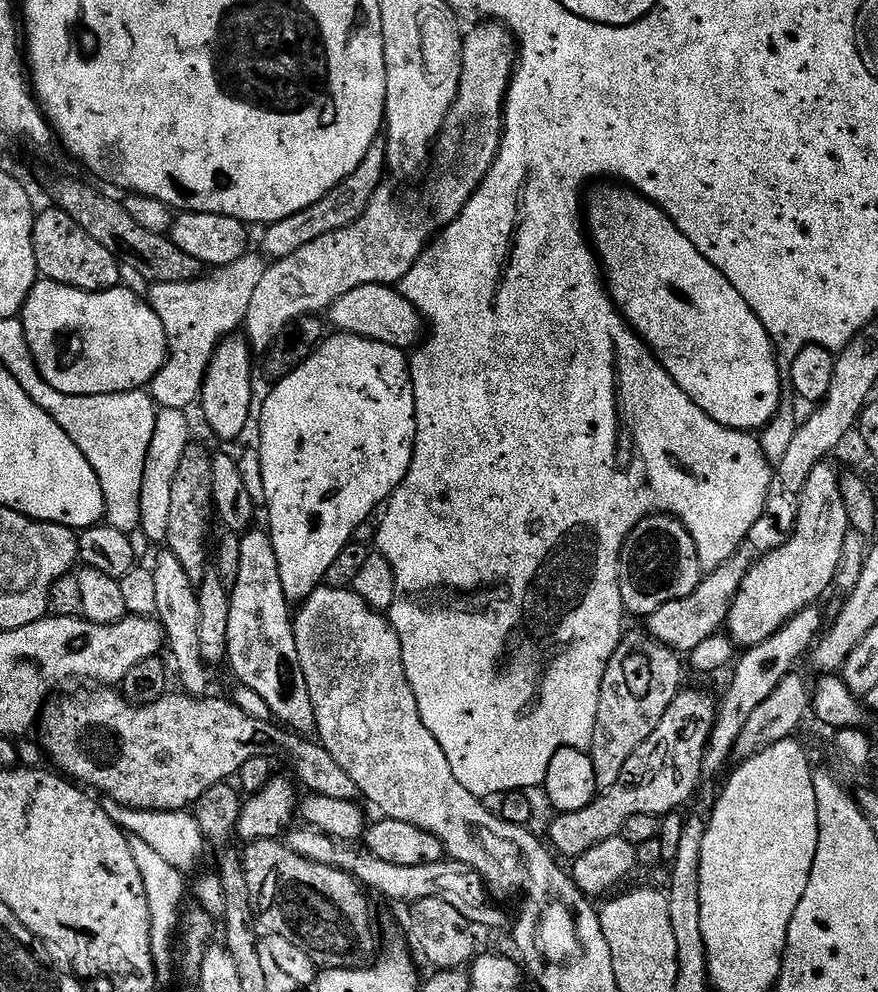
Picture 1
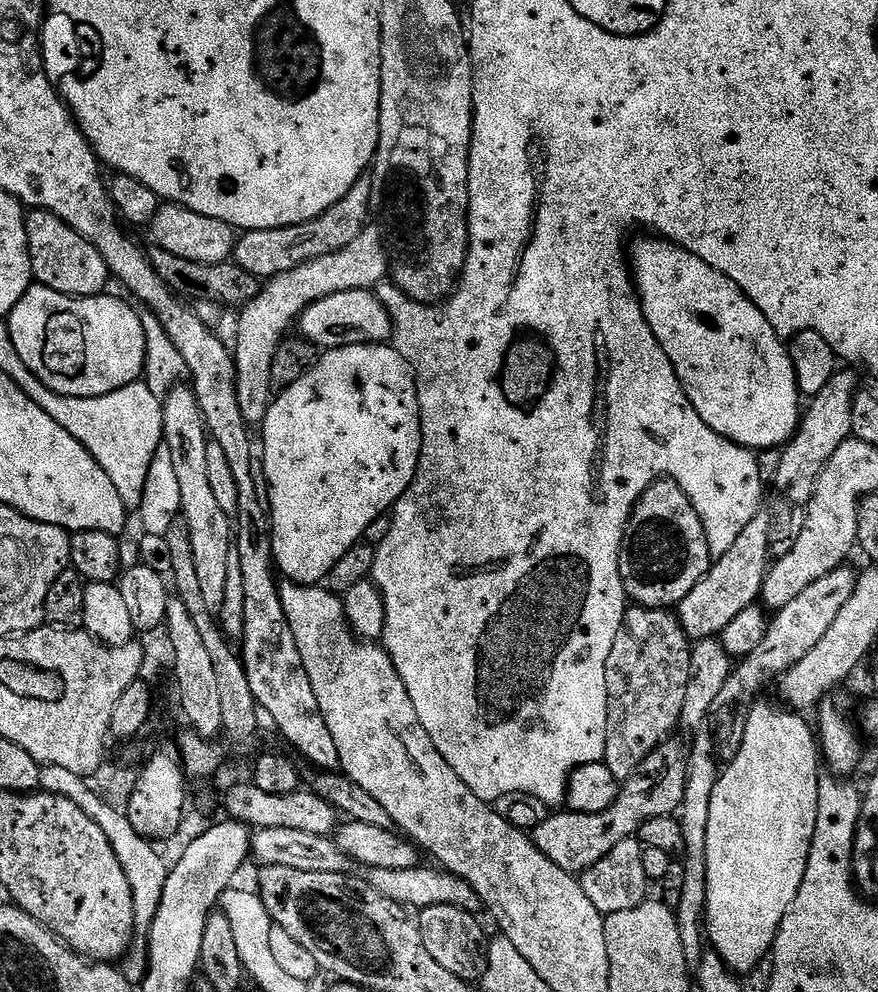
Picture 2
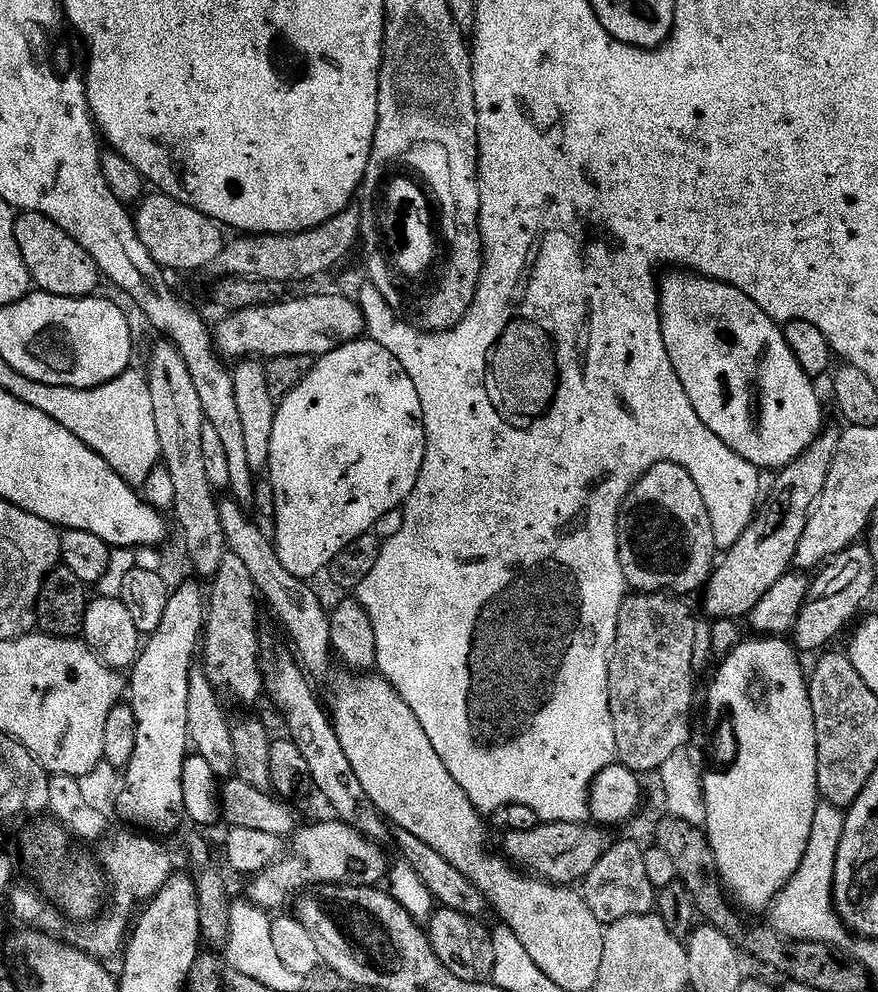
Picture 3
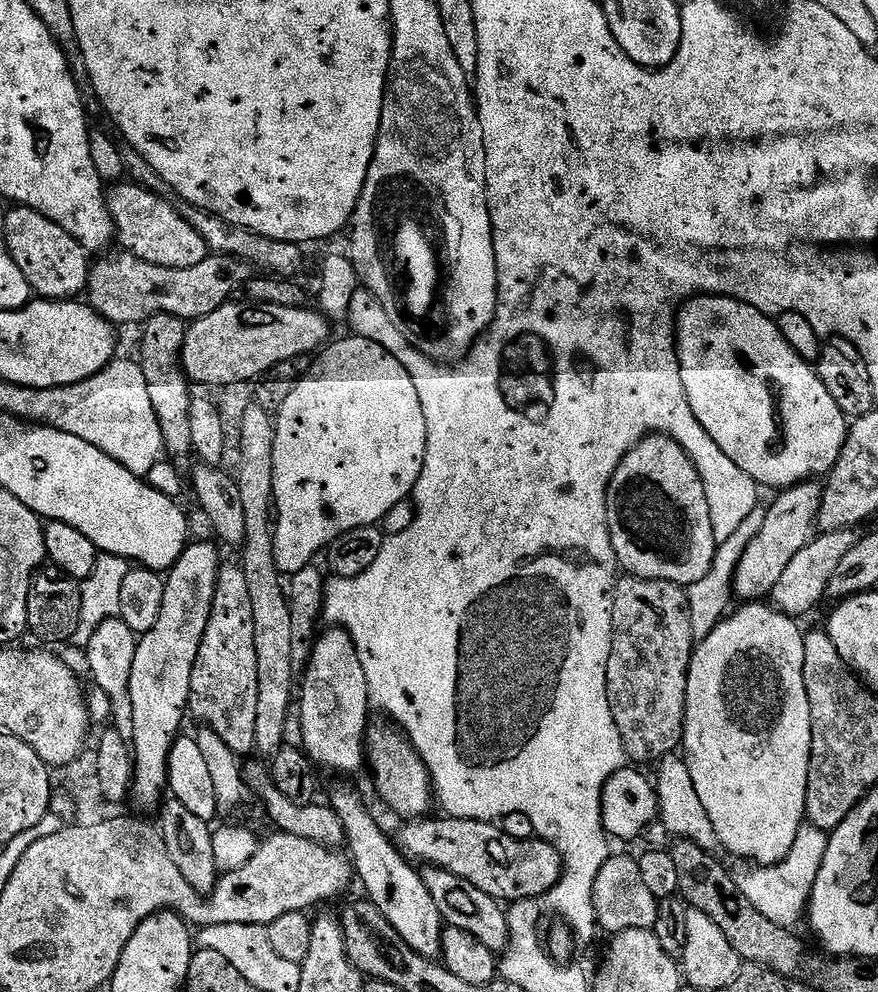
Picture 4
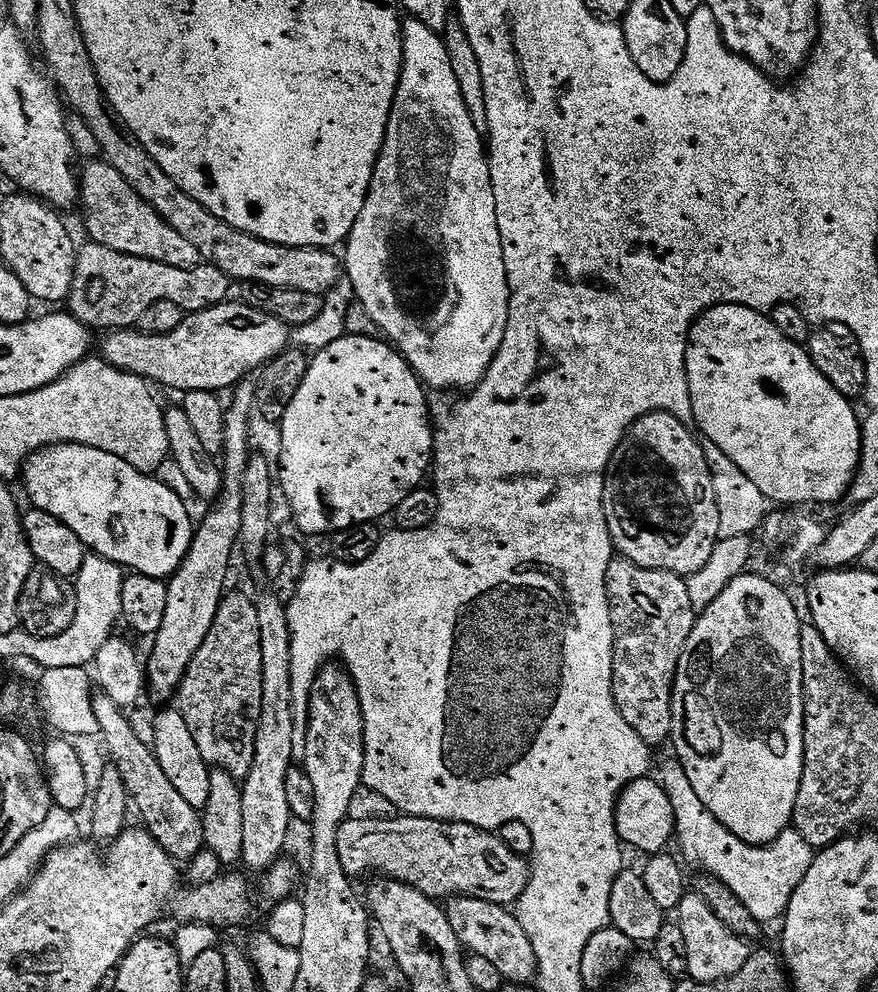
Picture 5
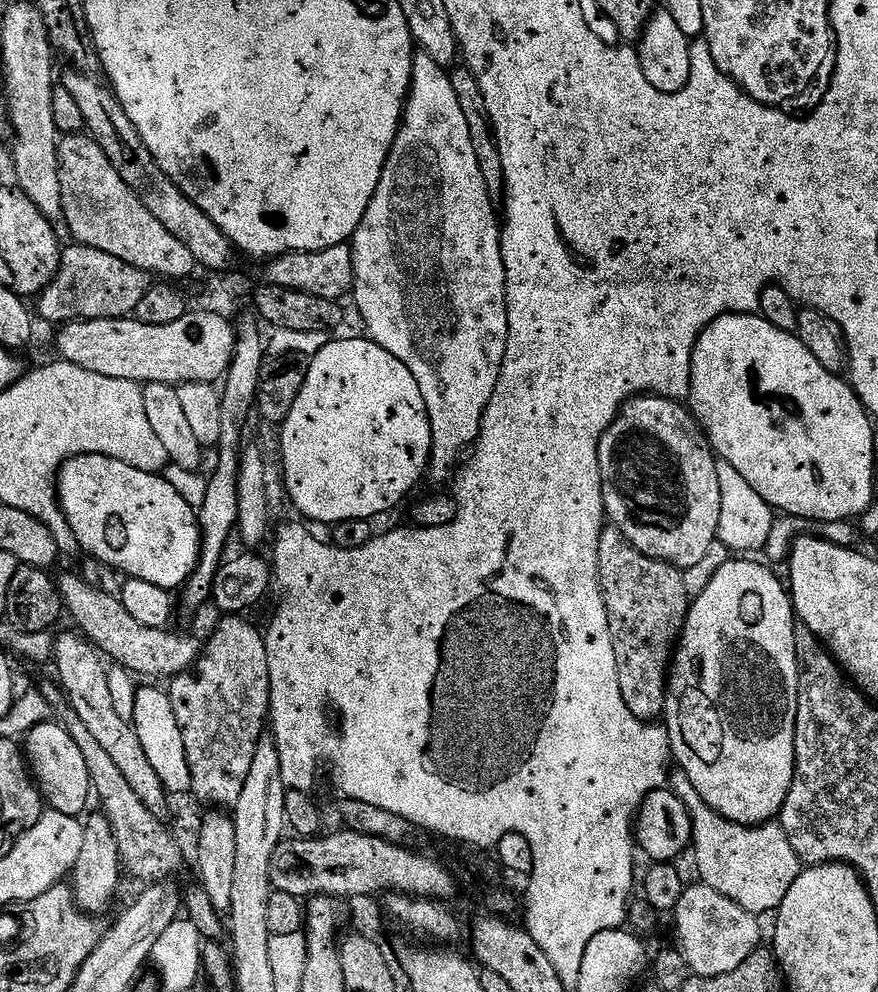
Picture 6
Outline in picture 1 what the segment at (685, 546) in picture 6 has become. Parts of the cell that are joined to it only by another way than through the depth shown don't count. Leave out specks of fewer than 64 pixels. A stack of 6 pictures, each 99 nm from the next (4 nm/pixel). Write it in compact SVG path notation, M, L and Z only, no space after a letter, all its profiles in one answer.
M667 514L648 516L634 526L620 551L620 593L625 613L647 618L666 602L694 594L702 569L692 534L681 520Z

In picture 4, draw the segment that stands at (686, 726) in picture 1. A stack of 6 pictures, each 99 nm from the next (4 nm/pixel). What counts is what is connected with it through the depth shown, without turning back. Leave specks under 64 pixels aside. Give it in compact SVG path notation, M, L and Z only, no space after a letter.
M409 819L394 837L400 851L417 865L441 868L466 879L494 900L532 902L543 898L564 872L564 860L547 840L510 838L503 827L487 820L432 819Z

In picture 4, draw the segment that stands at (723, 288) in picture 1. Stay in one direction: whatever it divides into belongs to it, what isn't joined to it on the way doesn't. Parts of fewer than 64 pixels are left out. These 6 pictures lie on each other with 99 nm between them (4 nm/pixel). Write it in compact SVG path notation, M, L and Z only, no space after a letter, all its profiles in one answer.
M693 296L692 299L686 300L680 305L676 318L676 353L680 359L682 386L686 386L686 398L690 398L690 410L694 410L694 418L698 418L698 422L704 427L706 434L710 434L710 438L714 438L714 442L718 442L722 454L726 454L726 458L730 458L730 462L734 462L734 466L738 466L738 470L746 470L746 474L750 474L750 478L754 478L761 489L793 488L804 480L824 478L831 472L832 467L838 462L838 454L842 454L842 446L848 437L849 417L844 416L842 410L838 410L838 402L834 402L830 390L826 390L815 367L798 354L794 354L790 342L786 342L786 338L782 338L782 330L778 330L773 317L762 314L754 306L737 300L734 296Z

